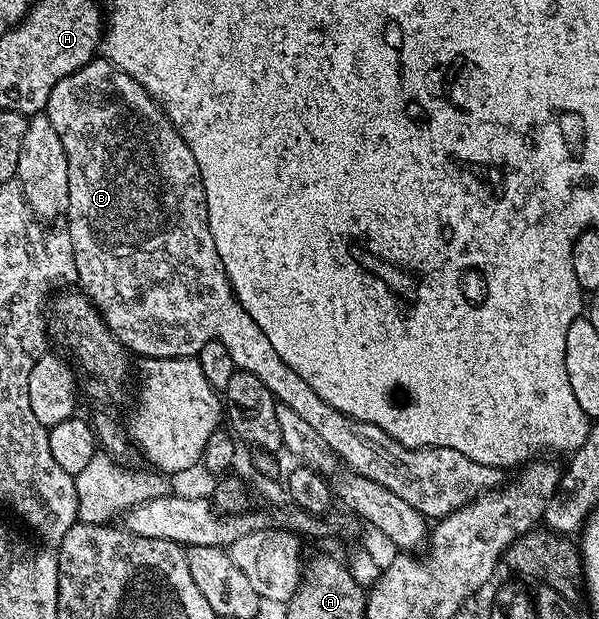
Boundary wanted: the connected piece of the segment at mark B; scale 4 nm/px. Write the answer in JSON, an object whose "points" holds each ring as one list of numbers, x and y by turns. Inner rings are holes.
{"points":[[103,58,94,59,86,66,79,68,74,74,62,78,62,82,58,82,58,86,54,86,54,90,50,90,46,114,50,118,50,126,54,126,54,134,58,134,58,138,62,138,62,150,66,150,66,162,68,163,68,211,66,213,68,225,66,225,66,231,74,250,74,262,78,266,79,291,92,301,106,322,106,326,114,334,114,338,118,342,122,342,122,346,127,348,129,353,136,355,137,352,140,358,162,360,196,358,199,357,202,346,206,346,211,340,217,340,219,344,230,350,230,358,234,358,239,371,249,372,262,378,262,382,266,382,266,386,274,393,277,401,290,406,290,410,294,410,294,414,299,414,314,429,314,434,318,434,318,438,322,438,322,442,328,444,329,450,340,460,342,458,348,463,345,465,351,471,378,482,378,486,384,486,386,490,390,490,390,494,398,494,398,498,402,498,402,502,410,502,410,506,414,506,414,510,418,510,429,521,440,521,444,516,450,515,451,512,465,507,472,500,476,500,484,492,499,489,505,483,505,473,501,469,482,466,478,462,466,458,466,454,458,454,458,450,407,448,399,444,390,434,382,431,376,424,363,424,361,420,350,419,346,414,334,410,334,406,330,406,322,398,318,398,318,394,314,394,314,390,310,390,310,386,304,379,294,370,290,370,290,366,286,366,286,362,282,362,282,358,278,358,278,354,274,350,274,346,270,346,270,340,266,338,266,334,262,334,262,330,254,322,254,318,250,318,248,311,238,302,238,298,232,292,232,284,228,281,228,275,222,266,222,258,218,258,218,250,214,246,214,238,210,234,204,183,200,177,198,162,194,162,194,154,190,154,190,146,186,146,184,139,180,137,174,125,169,122,168,117,164,114,164,109,152,99,152,95,133,76,127,76,121,68,115,68]]}

